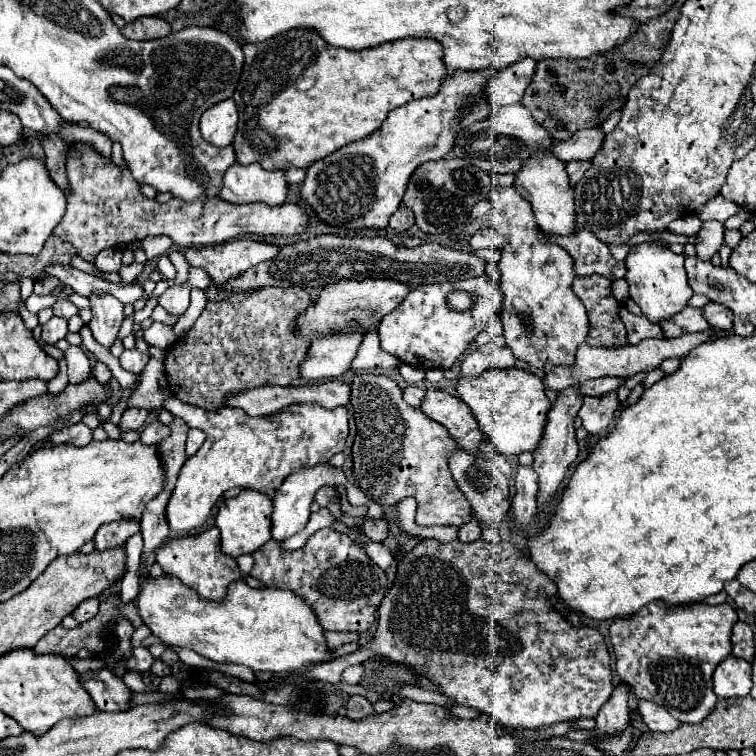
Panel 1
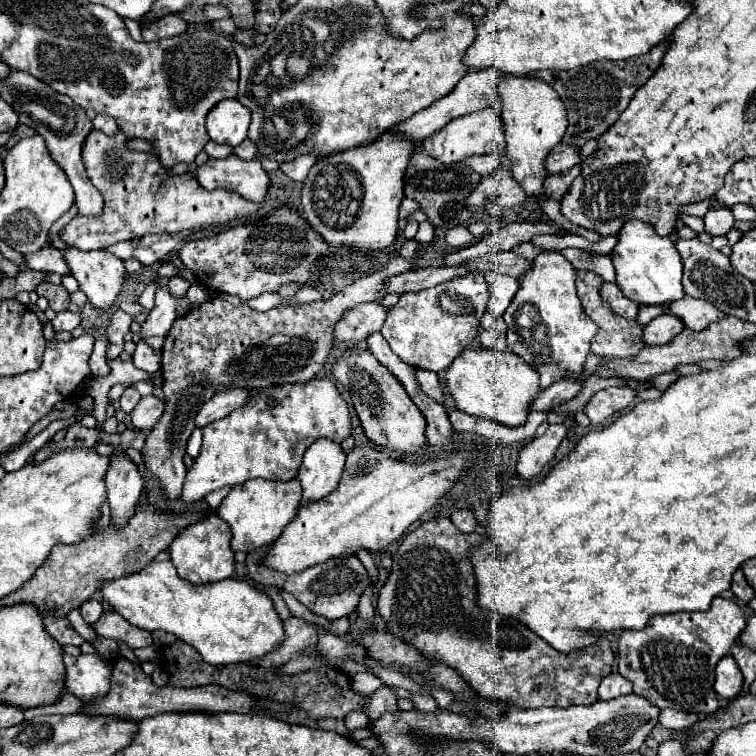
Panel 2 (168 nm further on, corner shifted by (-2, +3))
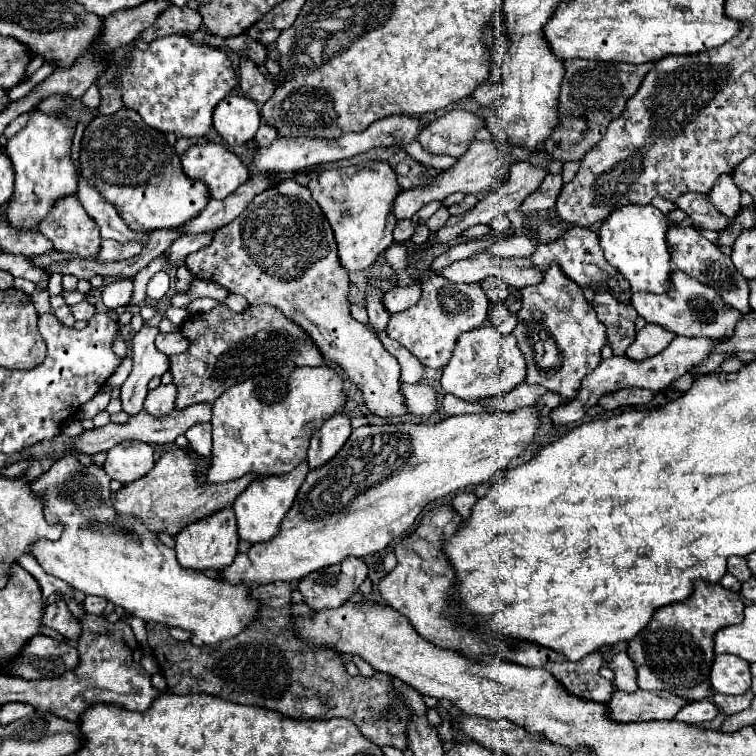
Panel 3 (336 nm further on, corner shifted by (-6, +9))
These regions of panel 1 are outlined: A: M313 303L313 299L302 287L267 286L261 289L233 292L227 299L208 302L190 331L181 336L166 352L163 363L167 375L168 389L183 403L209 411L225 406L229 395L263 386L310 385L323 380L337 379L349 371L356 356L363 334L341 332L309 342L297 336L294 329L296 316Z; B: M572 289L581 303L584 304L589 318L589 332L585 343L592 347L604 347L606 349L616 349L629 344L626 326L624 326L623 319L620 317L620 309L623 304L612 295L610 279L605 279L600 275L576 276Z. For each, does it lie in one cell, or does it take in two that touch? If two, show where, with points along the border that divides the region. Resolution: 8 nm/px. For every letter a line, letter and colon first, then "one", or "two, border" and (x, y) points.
A: two, border (311, 342), (296, 367), (298, 382)
B: one

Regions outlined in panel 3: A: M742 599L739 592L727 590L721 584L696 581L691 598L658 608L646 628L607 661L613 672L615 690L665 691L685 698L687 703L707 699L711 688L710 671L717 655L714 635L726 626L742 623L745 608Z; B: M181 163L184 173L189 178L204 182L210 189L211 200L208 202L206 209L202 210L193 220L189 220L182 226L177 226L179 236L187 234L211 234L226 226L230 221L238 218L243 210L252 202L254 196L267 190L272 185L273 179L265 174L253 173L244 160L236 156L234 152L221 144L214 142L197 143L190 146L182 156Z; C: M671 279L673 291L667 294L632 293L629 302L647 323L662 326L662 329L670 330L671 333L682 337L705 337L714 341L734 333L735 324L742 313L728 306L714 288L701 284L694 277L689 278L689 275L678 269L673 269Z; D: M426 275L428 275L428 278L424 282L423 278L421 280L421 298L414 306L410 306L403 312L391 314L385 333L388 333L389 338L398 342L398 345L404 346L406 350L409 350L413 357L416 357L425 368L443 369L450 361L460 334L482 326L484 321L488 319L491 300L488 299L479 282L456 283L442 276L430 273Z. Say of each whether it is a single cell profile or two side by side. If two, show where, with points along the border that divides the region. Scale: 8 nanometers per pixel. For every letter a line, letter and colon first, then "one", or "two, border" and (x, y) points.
A: two, border (623, 649), (633, 663), (636, 672), (636, 683), (639, 688)
B: two, border (253, 173), (245, 182), (222, 199), (211, 199)
C: one
D: one

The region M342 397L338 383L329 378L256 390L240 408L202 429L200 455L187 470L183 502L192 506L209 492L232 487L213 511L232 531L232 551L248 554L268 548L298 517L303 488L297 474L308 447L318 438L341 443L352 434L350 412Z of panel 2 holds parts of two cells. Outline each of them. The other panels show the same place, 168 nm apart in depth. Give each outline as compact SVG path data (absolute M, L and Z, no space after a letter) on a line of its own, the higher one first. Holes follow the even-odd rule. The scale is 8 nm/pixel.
M313 378L308 382L295 382L295 383L285 383L277 386L264 387L262 389L256 390L252 394L251 398L244 403L240 408L235 409L230 412L228 416L220 417L219 420L214 420L214 422L206 425L202 429L203 432L203 443L200 451L200 455L193 460L193 465L189 470L187 470L185 482L183 485L183 493L181 493L181 498L186 505L192 506L193 503L199 503L202 501L209 492L214 492L215 490L220 490L224 486L238 486L239 484L245 483L248 480L253 480L253 478L263 478L263 480L277 481L277 480L292 480L292 478L297 477L298 469L301 468L303 462L304 453L308 450L308 447L318 440L318 438L329 438L334 440L334 442L341 443L348 436L352 434L353 426L351 423L351 416L348 409L347 402L342 398L341 388L338 383L330 380L329 378Z
M297 477L292 480L269 481L253 478L232 487L215 512L232 531L231 547L233 552L246 554L268 548L276 541L292 520L298 517L301 508L303 488Z

